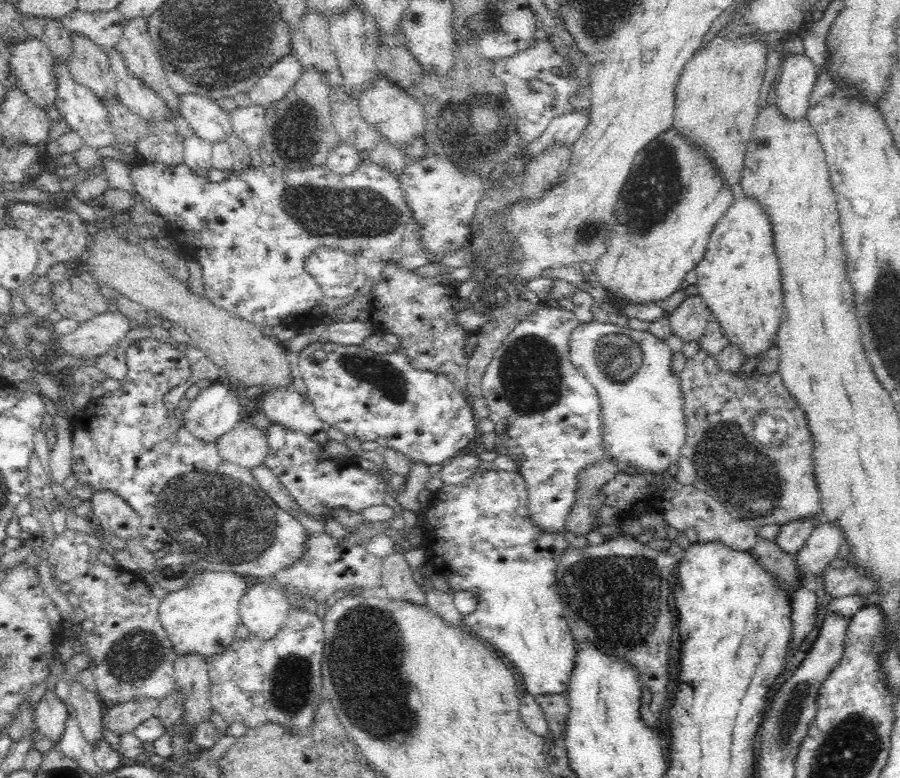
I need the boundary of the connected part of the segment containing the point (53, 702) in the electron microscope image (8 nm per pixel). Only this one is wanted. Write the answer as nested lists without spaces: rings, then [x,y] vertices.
[[[47,690],[36,704],[35,727],[41,737],[52,740],[56,748],[65,731],[65,720],[69,715],[67,712],[66,706],[54,690]]]

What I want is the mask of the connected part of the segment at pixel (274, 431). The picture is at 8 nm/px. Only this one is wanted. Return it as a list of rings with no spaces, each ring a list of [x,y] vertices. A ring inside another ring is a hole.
[[[272,423],[265,433],[269,451],[266,453],[263,465],[268,467],[278,477],[278,480],[285,486],[288,495],[294,499],[294,502],[298,502],[300,509],[306,515],[314,515],[316,519],[323,515],[324,518],[332,518],[331,513],[338,508],[346,508],[352,510],[352,512],[360,513],[369,507],[385,504],[385,482],[389,482],[391,479],[386,470],[380,469],[375,477],[373,477],[370,472],[366,472],[366,470],[360,468],[358,465],[346,466],[340,460],[328,461],[321,456],[322,443],[308,437],[304,432],[292,432],[284,429],[278,423]]]

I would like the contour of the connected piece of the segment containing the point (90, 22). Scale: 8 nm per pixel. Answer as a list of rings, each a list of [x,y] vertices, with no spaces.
[[[76,8],[60,19],[60,23],[71,35],[82,34],[90,38],[105,54],[115,49],[128,24],[117,8],[91,13]]]

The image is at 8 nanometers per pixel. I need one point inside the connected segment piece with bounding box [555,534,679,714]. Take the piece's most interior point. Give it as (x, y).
(617, 594)

